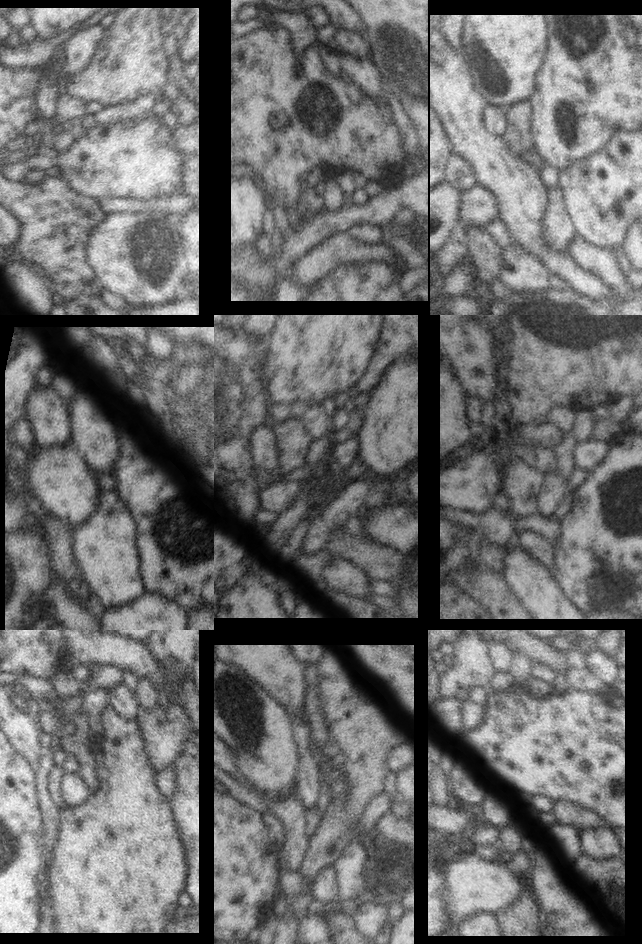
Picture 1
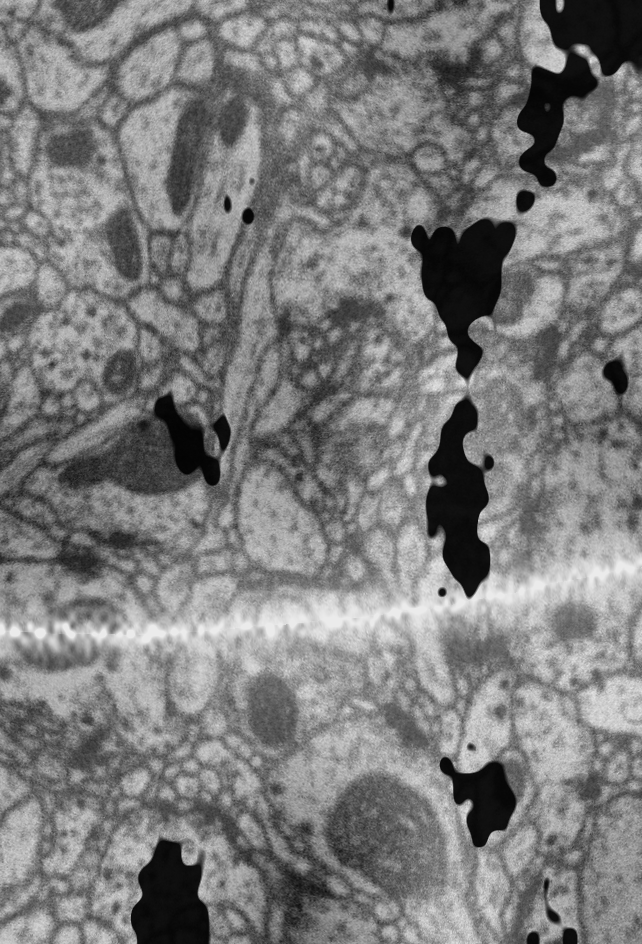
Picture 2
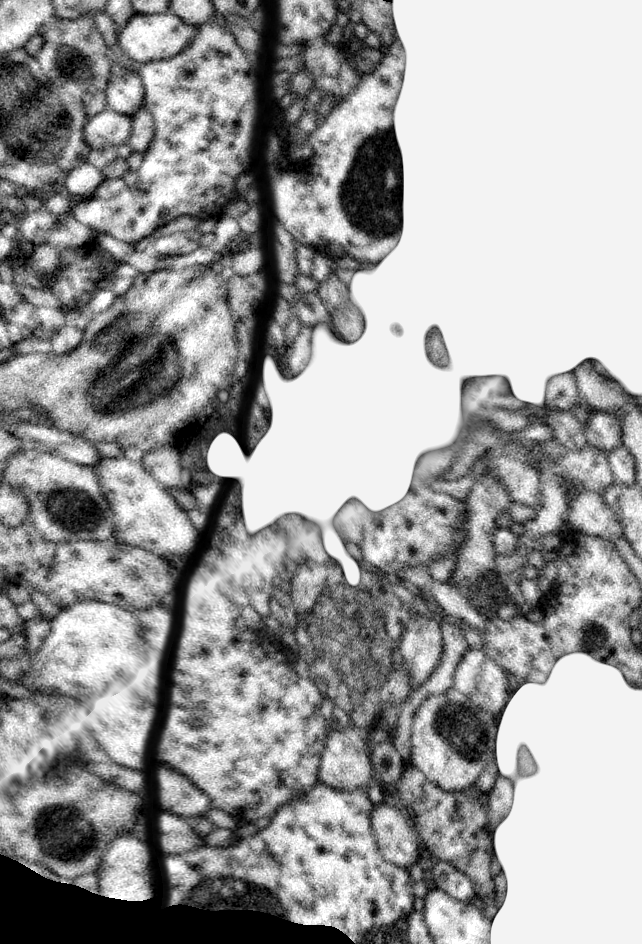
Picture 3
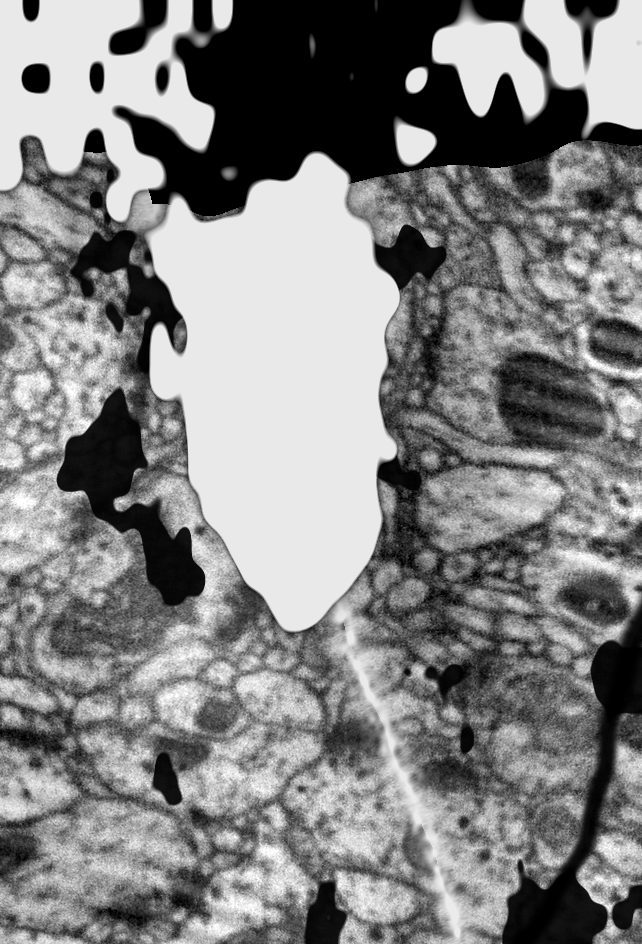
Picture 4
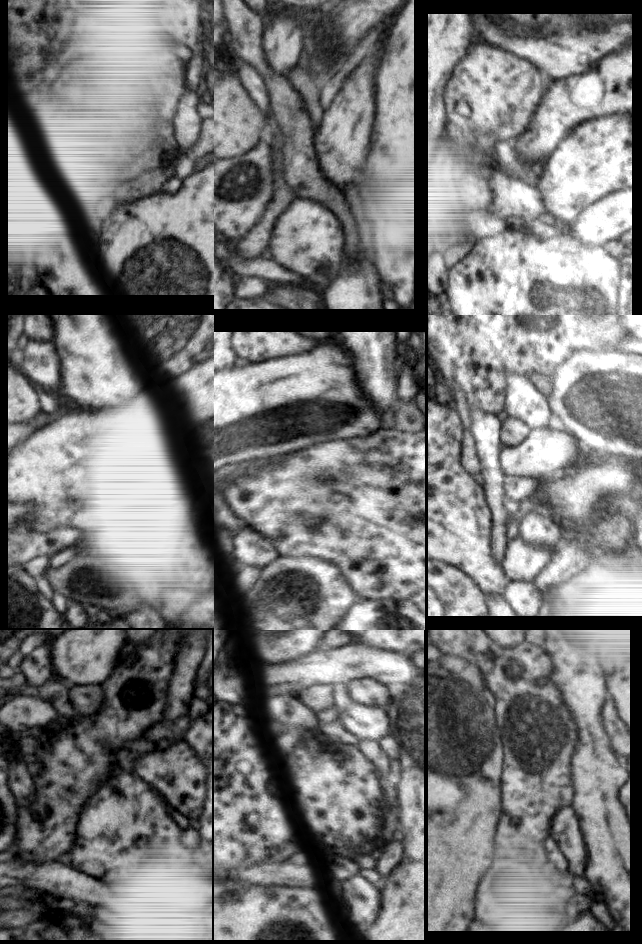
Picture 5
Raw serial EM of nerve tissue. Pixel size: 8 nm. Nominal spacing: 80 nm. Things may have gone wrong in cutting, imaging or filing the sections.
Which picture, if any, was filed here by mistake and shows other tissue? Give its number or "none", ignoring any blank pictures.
5

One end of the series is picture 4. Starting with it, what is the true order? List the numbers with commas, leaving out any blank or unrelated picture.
4, 2, 3, 1

